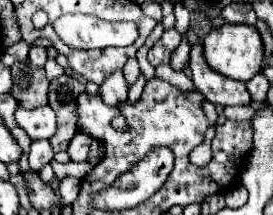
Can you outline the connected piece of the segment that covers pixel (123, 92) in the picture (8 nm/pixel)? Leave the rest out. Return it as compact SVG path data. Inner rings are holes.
M113 72L103 84L101 84L101 98L105 104L109 106L123 106L127 104L127 92L129 92L129 86L123 78L123 72Z

